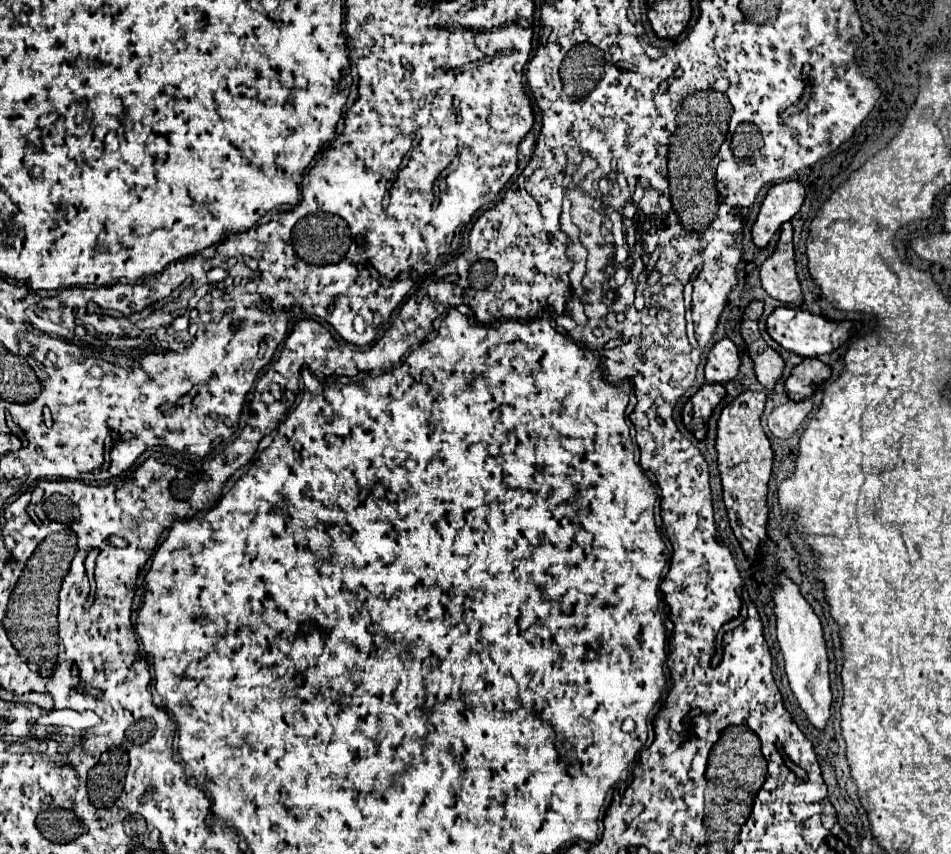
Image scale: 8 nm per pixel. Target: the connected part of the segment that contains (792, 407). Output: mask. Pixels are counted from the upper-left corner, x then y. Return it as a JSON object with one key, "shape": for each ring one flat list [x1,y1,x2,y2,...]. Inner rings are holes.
{"shape":[[788,401,784,405,778,405,768,415,768,429,778,439,790,439,802,425,804,417,812,411,812,401]]}

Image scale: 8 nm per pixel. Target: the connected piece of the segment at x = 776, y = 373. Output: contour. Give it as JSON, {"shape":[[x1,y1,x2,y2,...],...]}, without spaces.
{"shape":[[752,301,742,315,740,335,746,341,750,359,754,361,754,371,756,371,758,381,766,389,772,389,776,379,782,375,784,361,772,347,768,347,764,343,764,339,758,331,758,317,760,315,762,315,762,301]]}

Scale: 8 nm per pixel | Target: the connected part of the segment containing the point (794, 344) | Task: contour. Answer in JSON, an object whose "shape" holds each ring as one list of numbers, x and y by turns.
{"shape":[[778,307,770,313,768,321,768,335,782,345,786,351,792,351,800,357,816,357,816,355,824,355,824,353,832,353,834,349,838,349,842,343,848,341,848,331,852,327,852,323,842,321,842,323,834,323,828,321,820,315,812,315,808,311,802,309,788,309,788,307]]}

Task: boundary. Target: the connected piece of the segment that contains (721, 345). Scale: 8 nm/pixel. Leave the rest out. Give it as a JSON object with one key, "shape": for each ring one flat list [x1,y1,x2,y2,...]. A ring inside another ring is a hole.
{"shape":[[724,337,714,343,714,347,706,353,704,377,708,383,728,383,736,377,740,367,740,355,736,345]]}

